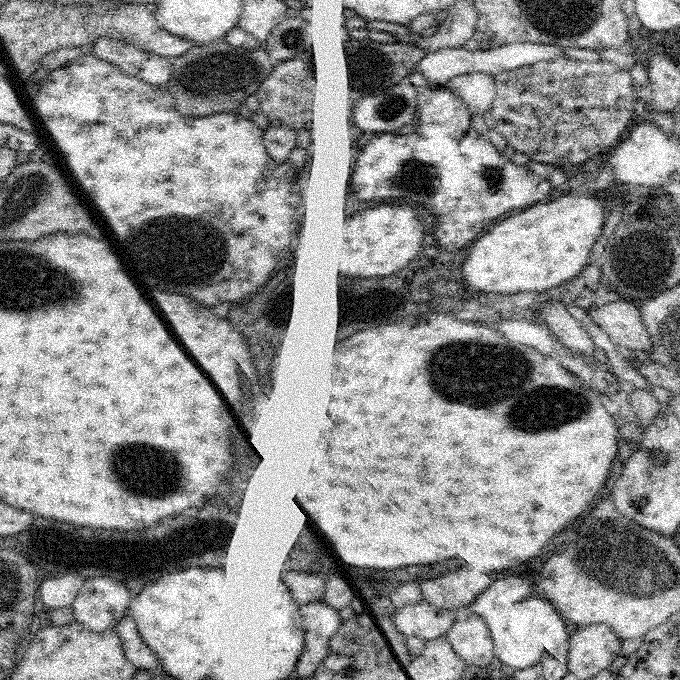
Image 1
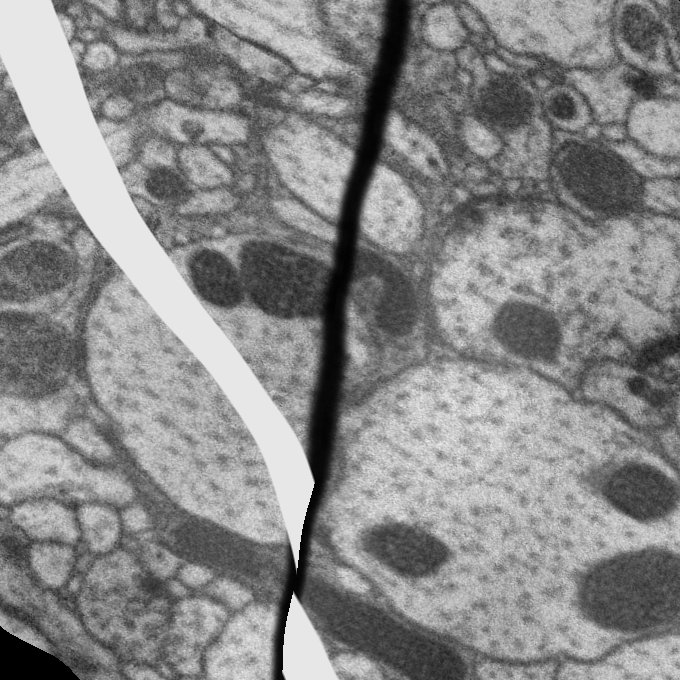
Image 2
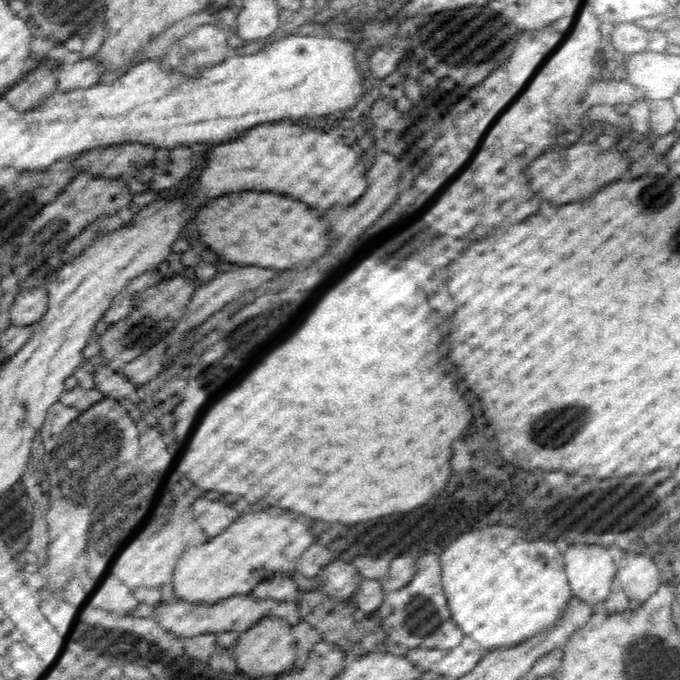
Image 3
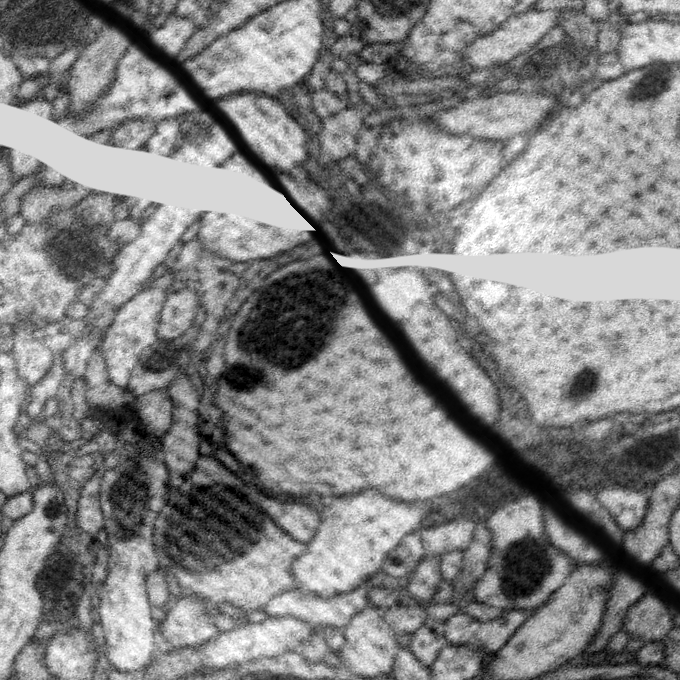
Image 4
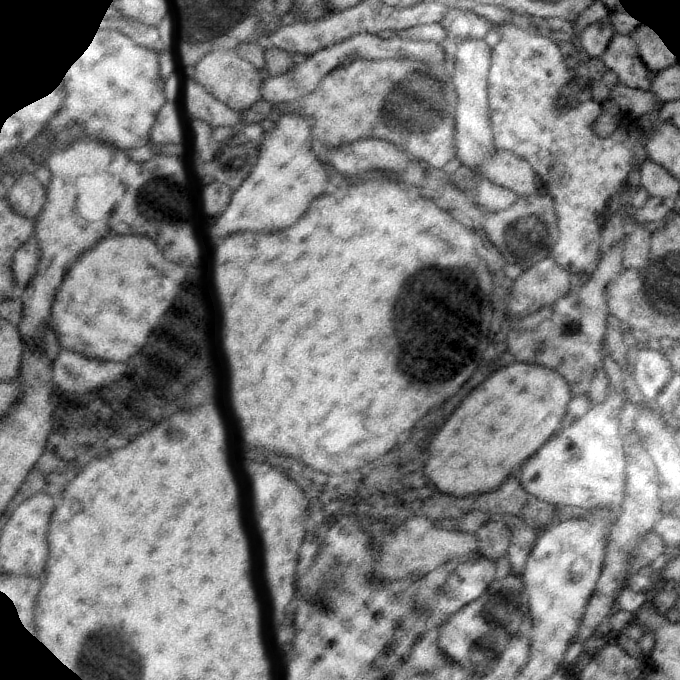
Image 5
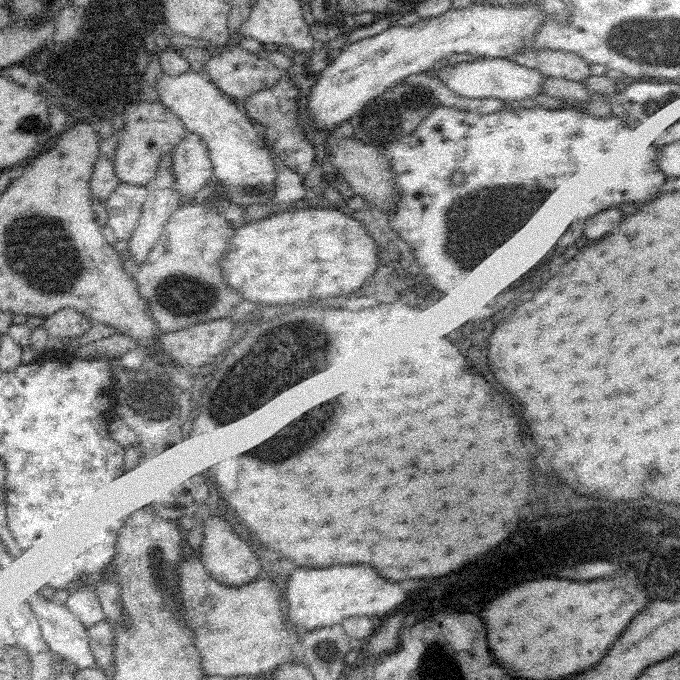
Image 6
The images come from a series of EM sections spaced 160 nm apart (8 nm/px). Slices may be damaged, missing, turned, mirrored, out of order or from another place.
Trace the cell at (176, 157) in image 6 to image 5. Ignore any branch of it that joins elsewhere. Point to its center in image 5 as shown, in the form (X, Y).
(637, 514)

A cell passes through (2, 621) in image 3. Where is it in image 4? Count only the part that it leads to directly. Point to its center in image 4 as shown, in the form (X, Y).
(30, 667)

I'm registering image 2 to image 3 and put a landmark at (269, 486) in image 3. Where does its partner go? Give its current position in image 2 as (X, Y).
(161, 442)

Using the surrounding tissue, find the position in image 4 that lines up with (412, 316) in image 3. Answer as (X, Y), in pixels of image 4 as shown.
(409, 318)

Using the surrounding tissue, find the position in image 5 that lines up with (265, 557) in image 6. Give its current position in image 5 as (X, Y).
(355, 196)

